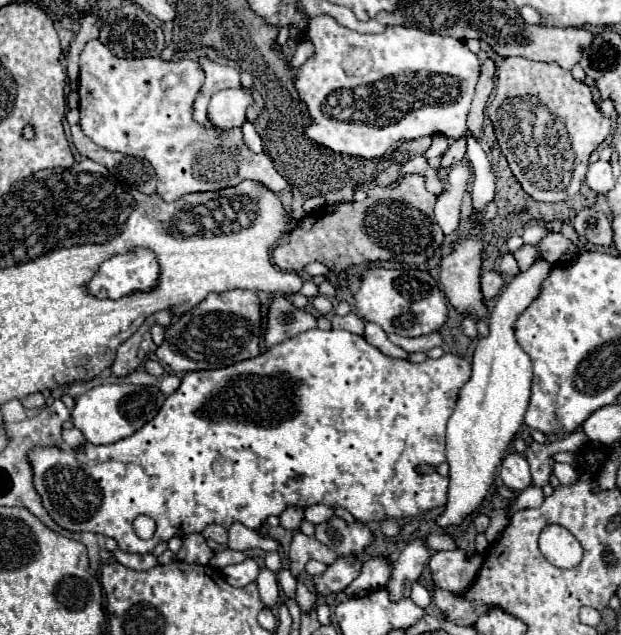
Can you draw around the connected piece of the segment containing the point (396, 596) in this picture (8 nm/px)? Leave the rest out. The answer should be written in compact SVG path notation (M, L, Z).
M414 539L404 547L398 561L392 565L392 579L386 587L390 591L392 601L400 601L402 597L410 595L410 583L418 581L430 561L430 555L432 553L426 539Z

